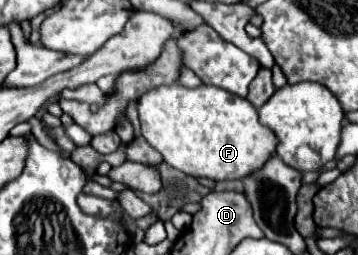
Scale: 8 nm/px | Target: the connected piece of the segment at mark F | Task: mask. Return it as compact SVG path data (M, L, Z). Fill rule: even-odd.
M172 83L156 87L138 99L138 115L142 137L162 153L168 165L192 177L242 179L264 165L278 145L274 131L260 123L258 111L248 99L214 85L188 89Z

